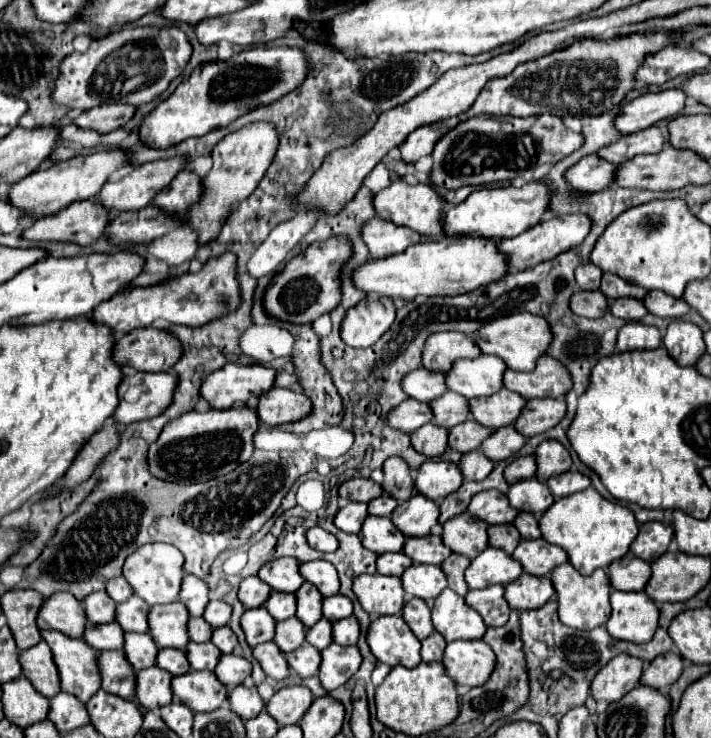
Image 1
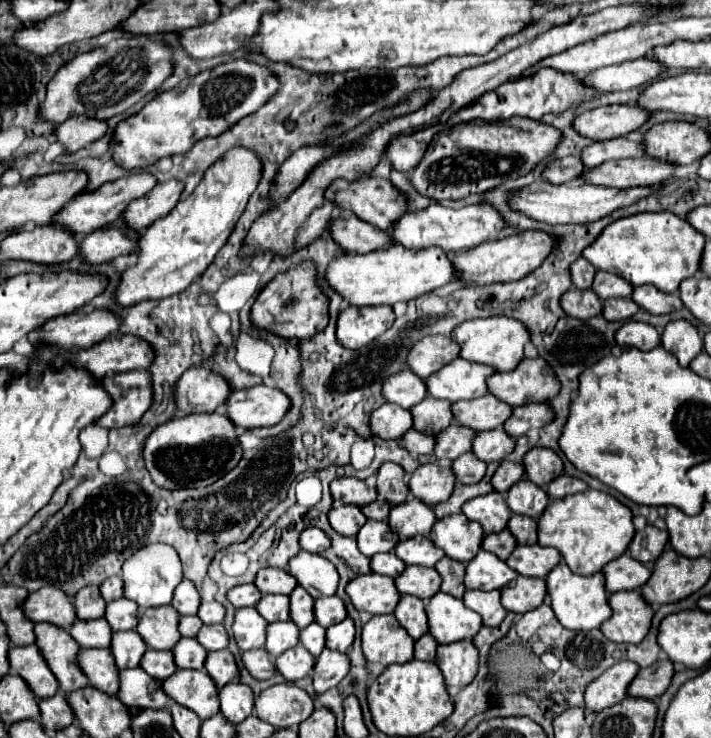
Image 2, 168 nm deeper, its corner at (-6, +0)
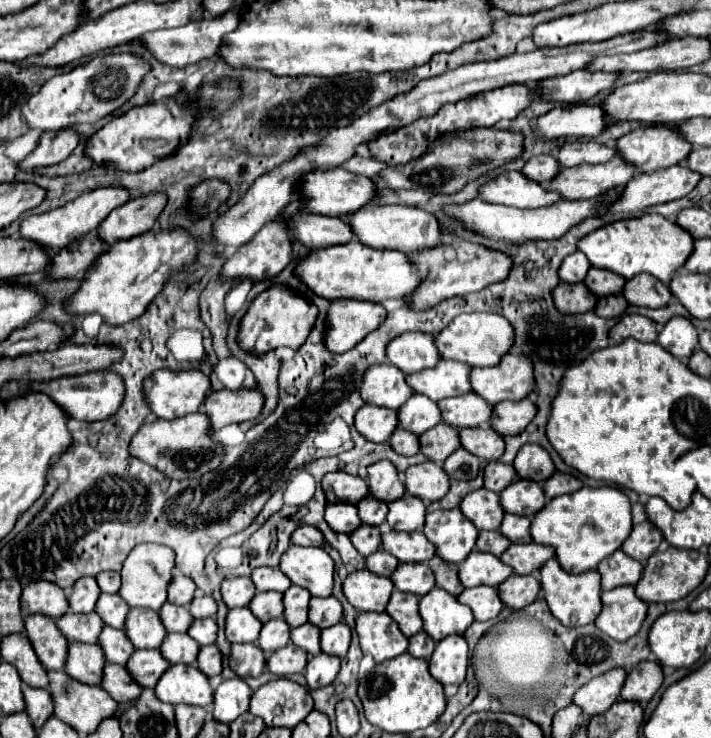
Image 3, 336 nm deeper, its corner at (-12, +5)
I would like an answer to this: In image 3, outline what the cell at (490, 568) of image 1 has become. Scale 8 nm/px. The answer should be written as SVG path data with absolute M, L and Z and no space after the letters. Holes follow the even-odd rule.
M472 550L468 554L468 558L458 568L458 578L464 588L482 586L482 584L484 586L498 586L508 576L512 576L510 566L504 566L500 562L500 558L496 558L494 554L484 554L478 550ZM472 580L500 580L500 582L474 582L472 584Z

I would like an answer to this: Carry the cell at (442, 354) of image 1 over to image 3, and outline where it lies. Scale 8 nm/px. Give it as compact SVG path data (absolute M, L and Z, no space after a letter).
M408 332L390 340L386 346L386 356L406 374L432 368L436 362L440 362L440 354L436 354L434 346L434 336L420 332Z

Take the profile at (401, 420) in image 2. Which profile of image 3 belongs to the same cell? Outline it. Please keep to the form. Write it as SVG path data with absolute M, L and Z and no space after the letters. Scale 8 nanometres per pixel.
M362 406L354 416L356 430L370 442L386 442L396 430L396 412L378 406Z

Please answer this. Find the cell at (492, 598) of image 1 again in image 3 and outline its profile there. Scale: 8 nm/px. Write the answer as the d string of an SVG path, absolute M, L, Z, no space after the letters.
M476 586L476 588L464 590L458 596L458 602L470 606L476 622L492 620L502 610L502 602L500 602L500 598L496 594L496 588L488 588L488 586Z

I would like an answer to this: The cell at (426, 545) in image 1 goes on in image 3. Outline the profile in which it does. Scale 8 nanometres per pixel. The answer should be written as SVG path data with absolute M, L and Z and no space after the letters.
M382 524L380 536L382 536L382 550L396 556L398 562L428 562L434 556L432 544L424 540L424 534L420 532L396 534L396 530Z

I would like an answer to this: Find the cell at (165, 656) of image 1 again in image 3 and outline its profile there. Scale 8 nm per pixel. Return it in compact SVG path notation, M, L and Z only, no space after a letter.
M136 650L126 662L130 678L142 688L154 688L160 680L160 674L164 674L168 666L170 664L160 658L160 650Z

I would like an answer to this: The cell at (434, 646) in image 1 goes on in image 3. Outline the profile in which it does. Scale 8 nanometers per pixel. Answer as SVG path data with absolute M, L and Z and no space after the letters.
M418 632L414 636L408 638L410 640L410 646L408 646L408 654L412 654L414 658L430 658L432 650L434 650L434 640L428 638L428 634L424 632Z

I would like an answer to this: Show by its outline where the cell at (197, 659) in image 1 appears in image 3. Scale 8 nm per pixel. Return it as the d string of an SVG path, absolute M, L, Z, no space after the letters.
M166 634L158 650L170 664L194 664L198 648L200 646L196 646L196 642L188 638L188 634Z

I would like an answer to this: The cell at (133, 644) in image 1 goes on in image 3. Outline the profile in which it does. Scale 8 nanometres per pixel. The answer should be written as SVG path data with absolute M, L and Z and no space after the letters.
M110 626L102 628L98 636L98 646L102 648L106 662L120 664L120 666L124 666L124 662L134 652L134 646L128 642L128 638L124 638L124 630L116 630Z

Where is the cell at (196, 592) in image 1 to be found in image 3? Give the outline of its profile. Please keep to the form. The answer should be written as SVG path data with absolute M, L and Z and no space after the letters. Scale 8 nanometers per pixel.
M176 572L168 584L168 602L178 606L188 606L188 602L194 598L194 590L196 584L190 578L184 578L184 574Z

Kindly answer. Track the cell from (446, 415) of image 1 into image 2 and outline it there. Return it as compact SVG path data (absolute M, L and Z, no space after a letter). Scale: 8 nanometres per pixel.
M426 397L422 403L414 405L414 409L410 411L414 415L414 429L426 431L428 435L436 435L444 431L454 421L452 403L446 403L446 399Z

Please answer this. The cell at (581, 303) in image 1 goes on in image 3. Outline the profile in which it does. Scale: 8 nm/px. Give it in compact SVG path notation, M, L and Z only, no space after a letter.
M580 282L580 284L558 284L552 290L554 306L562 314L582 314L596 306L596 296Z

